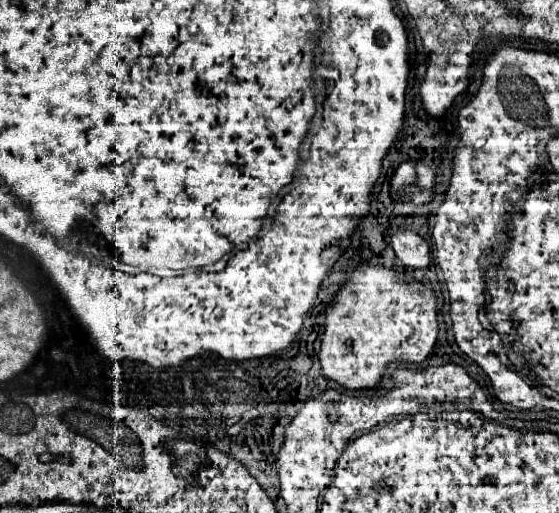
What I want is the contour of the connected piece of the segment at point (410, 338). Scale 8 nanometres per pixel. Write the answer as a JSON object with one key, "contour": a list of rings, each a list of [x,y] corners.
{"contour":[[[360,265],[356,271],[348,273],[348,281],[338,291],[336,303],[330,305],[326,311],[326,333],[318,353],[322,375],[326,379],[336,381],[348,391],[378,389],[386,365],[394,361],[422,363],[430,355],[436,343],[436,335],[438,335],[436,299],[426,285],[410,281],[402,273],[386,267]]]}

